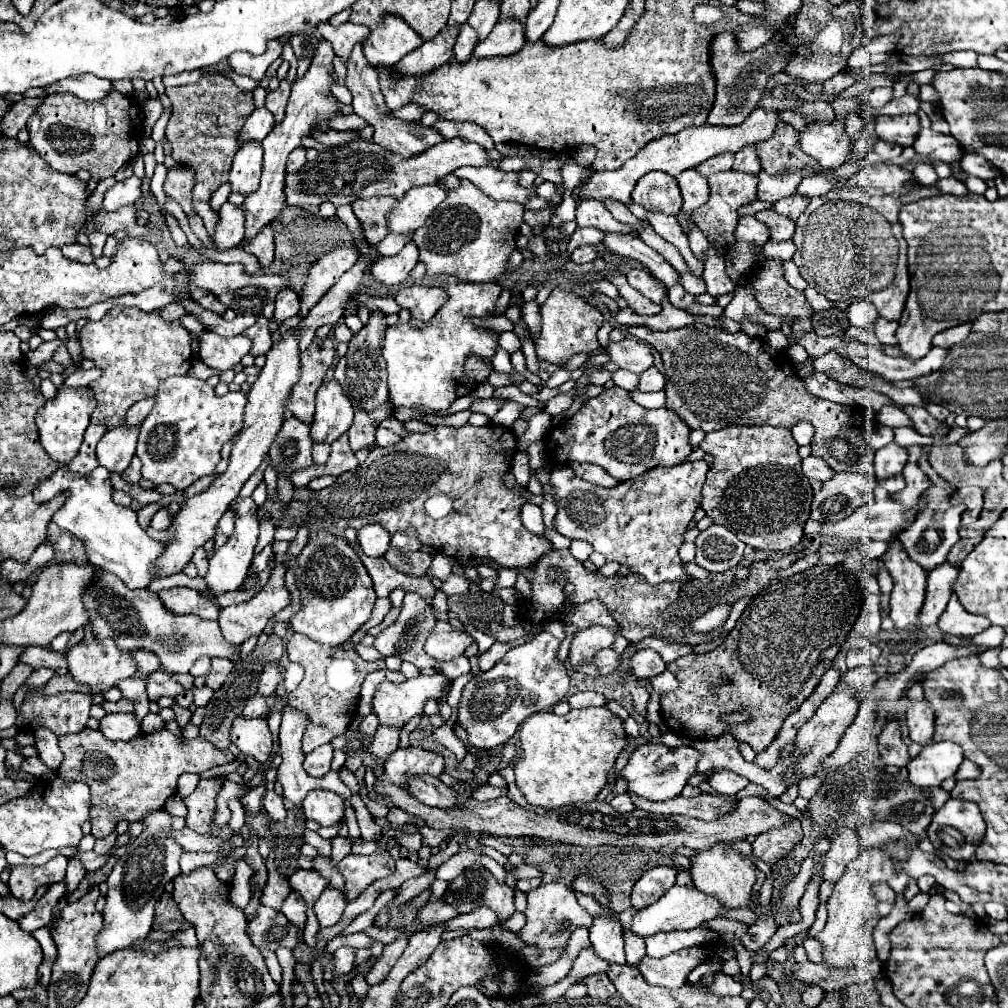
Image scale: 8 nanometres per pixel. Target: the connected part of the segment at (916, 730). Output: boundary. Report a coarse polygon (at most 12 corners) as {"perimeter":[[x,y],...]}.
{"perimeter":[[929,703],[909,707],[907,727],[913,743],[935,743]]}

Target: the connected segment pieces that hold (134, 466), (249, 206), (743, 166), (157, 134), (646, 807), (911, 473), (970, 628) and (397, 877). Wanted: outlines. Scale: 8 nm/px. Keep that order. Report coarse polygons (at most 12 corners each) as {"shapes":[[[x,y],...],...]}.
{"shapes":[[[133,457],[123,471],[123,481],[139,483],[141,461]],[[321,41],[287,113],[263,141],[263,175],[243,201],[253,239],[285,207],[287,155],[329,129],[333,47]],[[755,145],[735,153],[733,171],[757,175],[761,163]],[[172,109],[164,110],[153,126],[151,138],[157,143],[165,138],[165,128]],[[701,793],[661,803],[631,795],[651,813],[687,815],[713,821],[735,811],[737,803],[721,795]],[[909,447],[905,465],[905,495],[895,495],[905,507],[915,507],[929,487],[919,469],[921,447]],[[953,595],[939,627],[971,637],[989,627],[989,619],[967,613]],[[396,861],[395,873],[377,881],[379,891],[397,889],[403,881],[423,875],[427,865]]]}

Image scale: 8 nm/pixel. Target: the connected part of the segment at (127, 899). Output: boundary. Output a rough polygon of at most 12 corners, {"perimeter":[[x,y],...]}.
{"perimeter":[[165,809],[107,879],[99,955],[147,937],[183,849]]}

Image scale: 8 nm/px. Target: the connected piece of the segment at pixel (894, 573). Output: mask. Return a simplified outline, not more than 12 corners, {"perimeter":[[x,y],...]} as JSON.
{"perimeter":[[899,539],[879,557],[893,579],[889,617],[911,631],[927,573]]}

